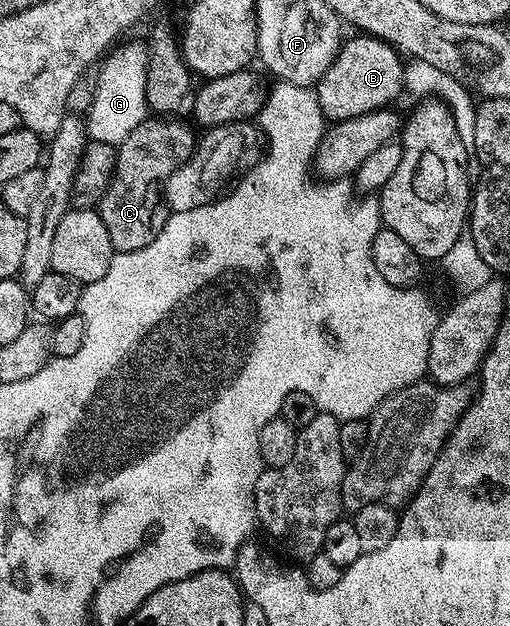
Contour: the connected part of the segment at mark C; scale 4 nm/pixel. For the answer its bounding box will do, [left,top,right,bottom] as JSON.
[97,118,197,252]

